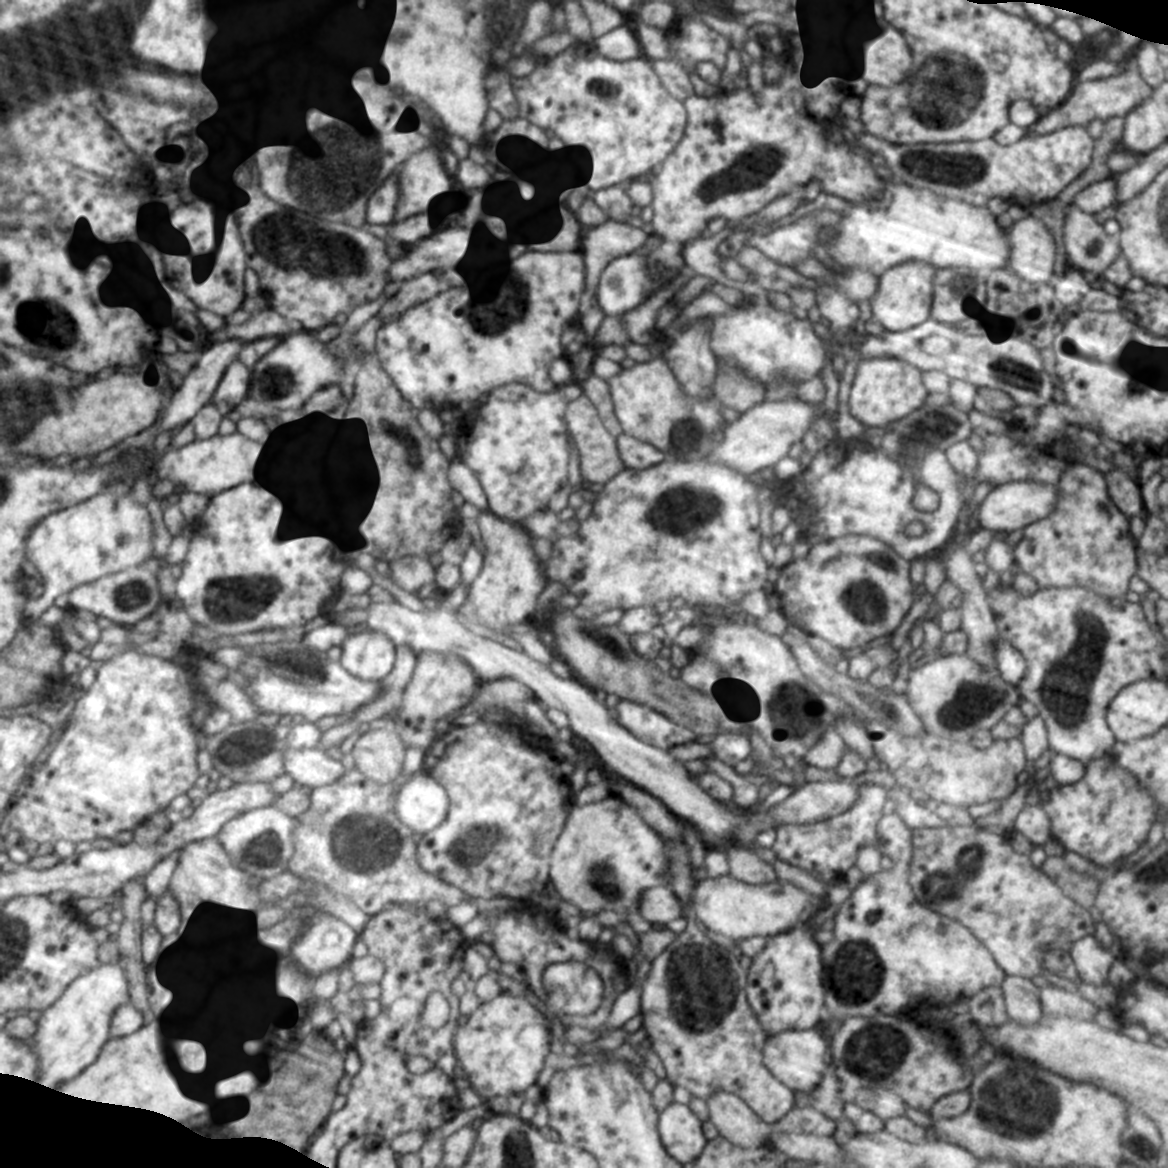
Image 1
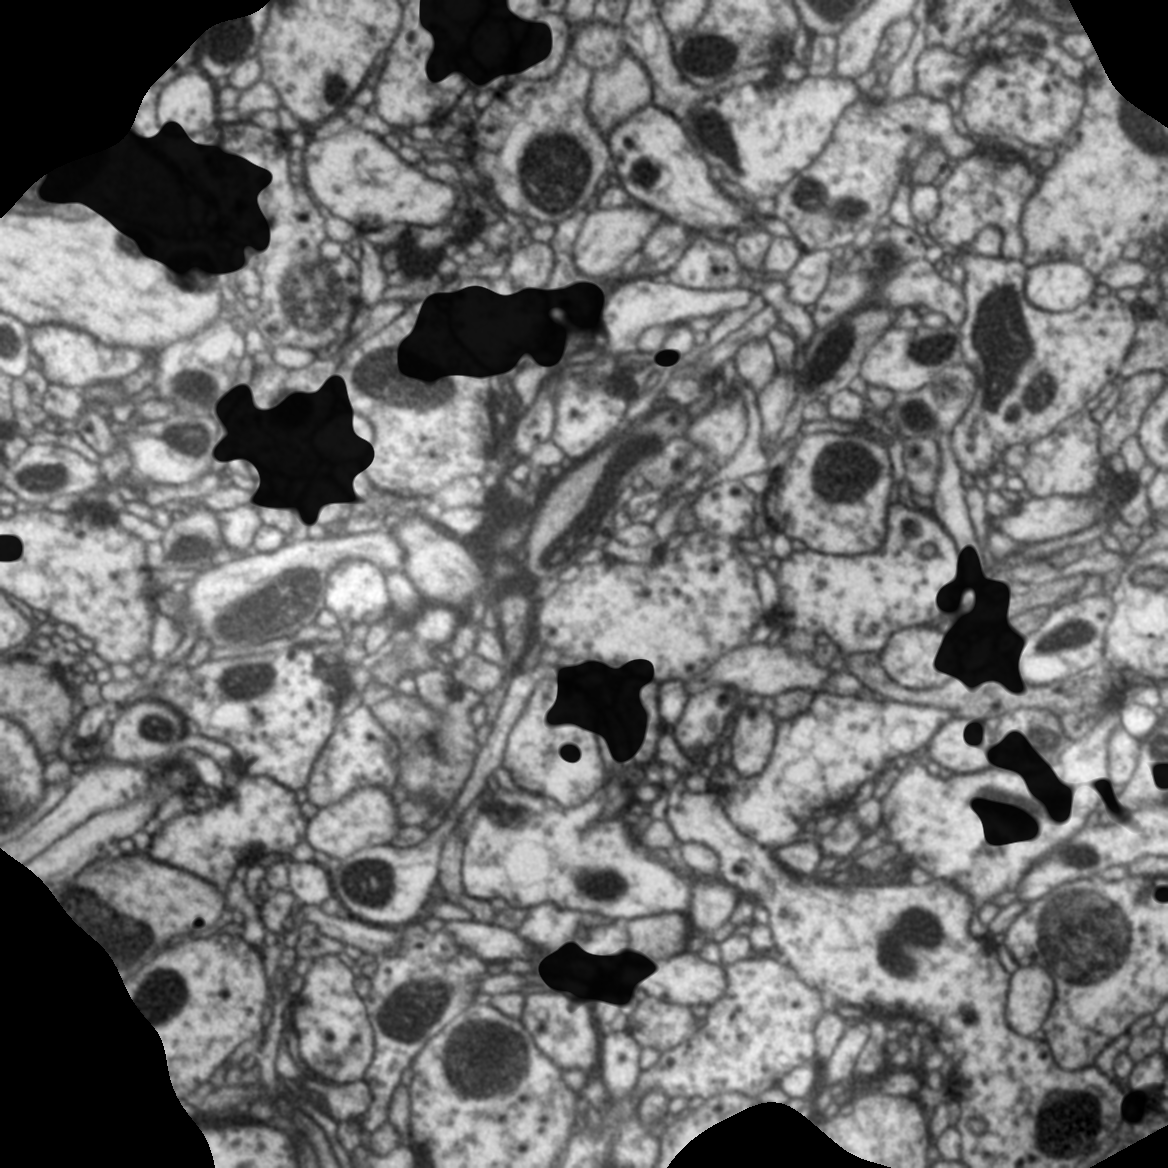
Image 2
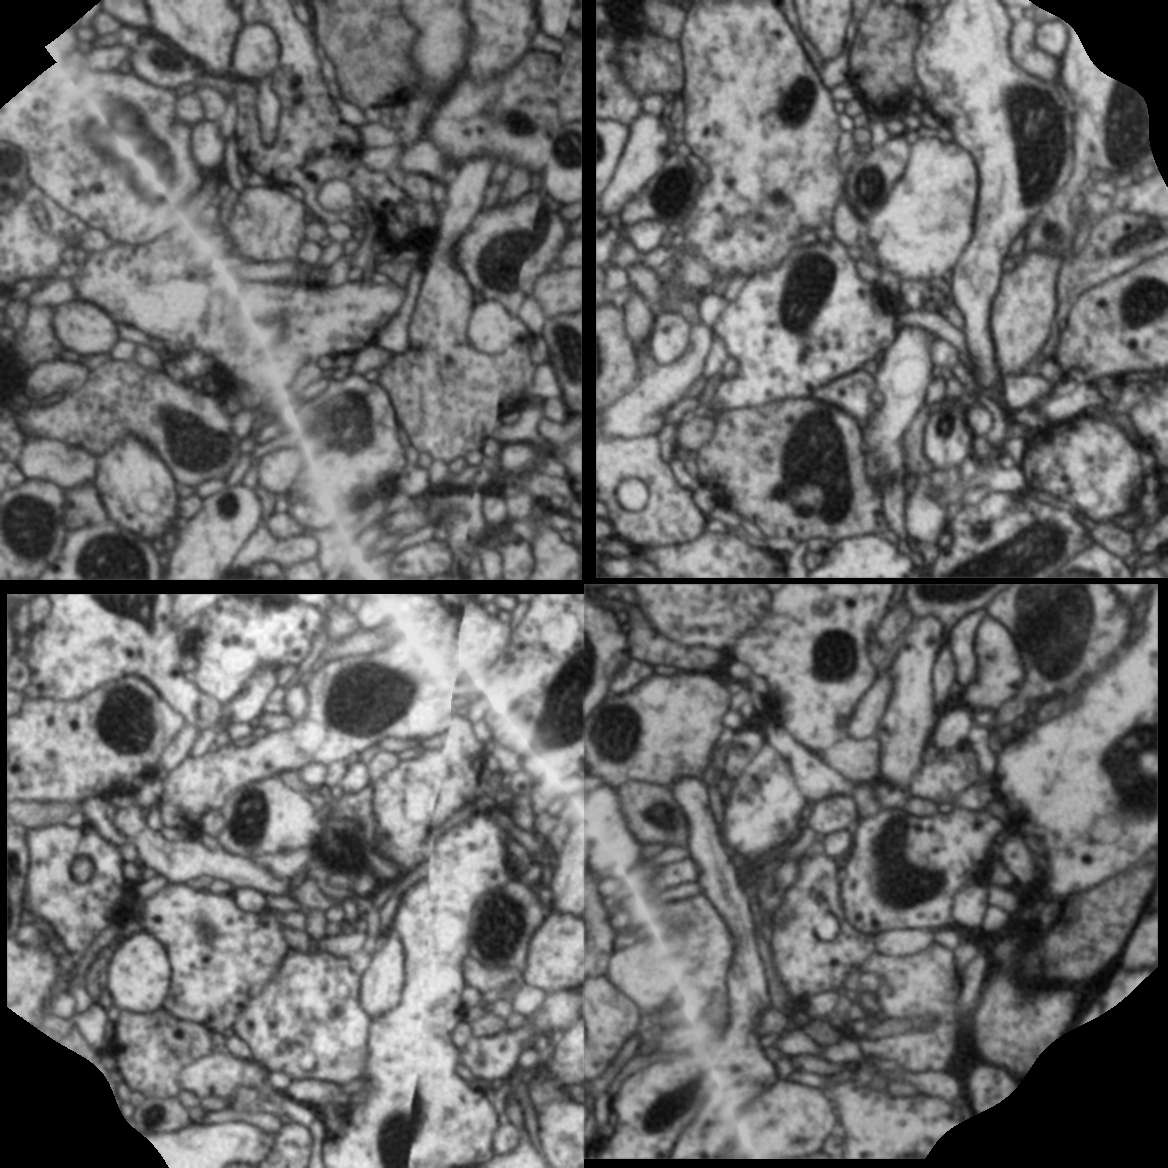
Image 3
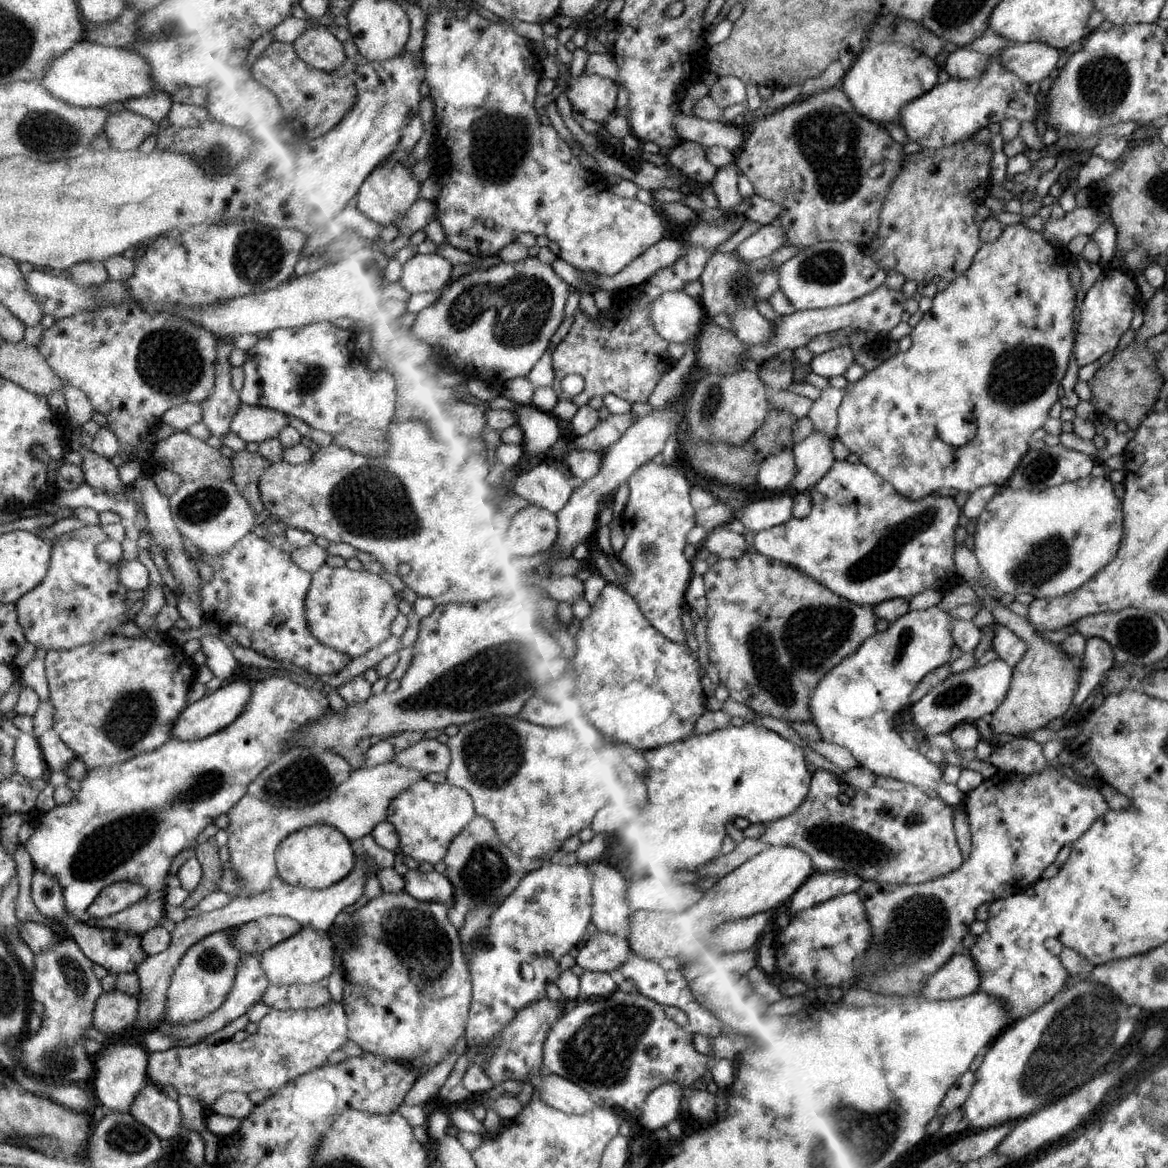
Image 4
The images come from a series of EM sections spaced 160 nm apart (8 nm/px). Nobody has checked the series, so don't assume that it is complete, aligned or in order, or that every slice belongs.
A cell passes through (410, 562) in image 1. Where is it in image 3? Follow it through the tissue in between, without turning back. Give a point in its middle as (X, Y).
(693, 436)

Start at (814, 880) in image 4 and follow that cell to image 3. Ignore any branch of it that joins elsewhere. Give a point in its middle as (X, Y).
(961, 639)

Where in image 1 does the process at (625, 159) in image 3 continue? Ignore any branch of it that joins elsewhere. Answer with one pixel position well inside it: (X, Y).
(101, 872)

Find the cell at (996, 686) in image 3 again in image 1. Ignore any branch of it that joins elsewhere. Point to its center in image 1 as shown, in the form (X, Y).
(380, 209)

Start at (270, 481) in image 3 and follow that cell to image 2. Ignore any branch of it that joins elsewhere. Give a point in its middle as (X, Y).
(528, 268)

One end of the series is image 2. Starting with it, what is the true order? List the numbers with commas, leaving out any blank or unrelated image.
2, 1, 3, 4

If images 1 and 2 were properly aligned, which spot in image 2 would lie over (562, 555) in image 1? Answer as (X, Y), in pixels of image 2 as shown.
(571, 619)

